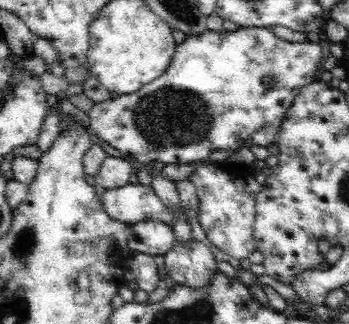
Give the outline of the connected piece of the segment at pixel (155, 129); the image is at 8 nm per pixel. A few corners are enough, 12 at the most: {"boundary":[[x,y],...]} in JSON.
{"boundary":[[207,29],[96,102],[145,166],[272,147],[323,48]]}

